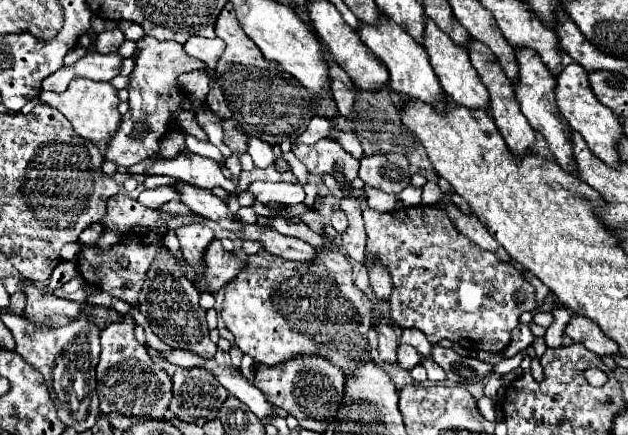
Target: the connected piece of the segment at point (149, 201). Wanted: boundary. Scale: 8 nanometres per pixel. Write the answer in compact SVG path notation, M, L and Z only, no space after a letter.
M162 186L156 190L142 190L138 196L138 202L148 208L160 208L168 200L178 200L178 196L174 196L170 186Z

